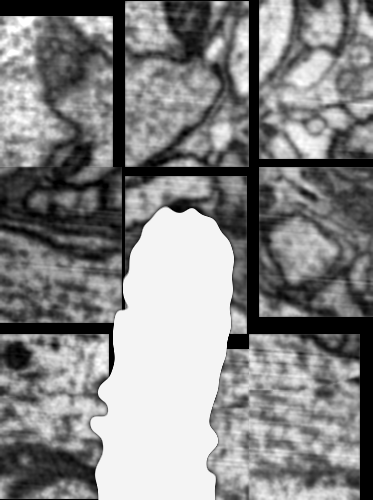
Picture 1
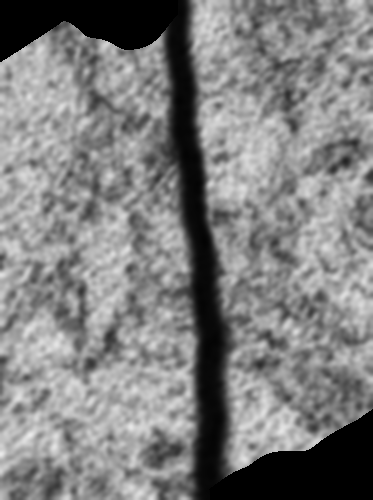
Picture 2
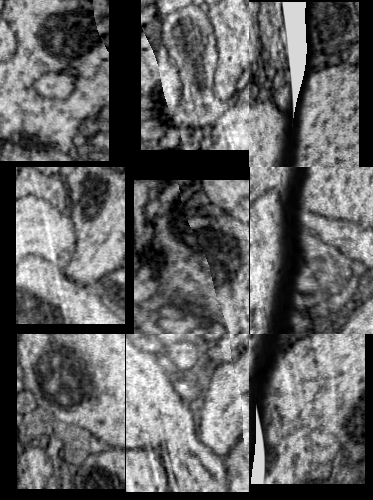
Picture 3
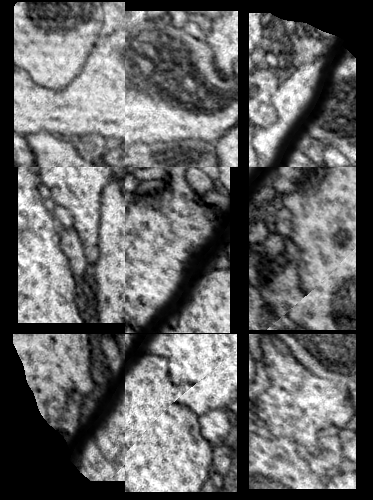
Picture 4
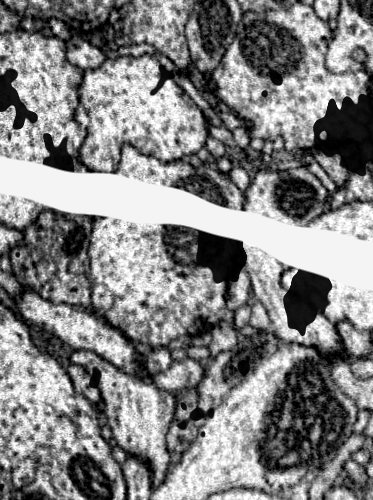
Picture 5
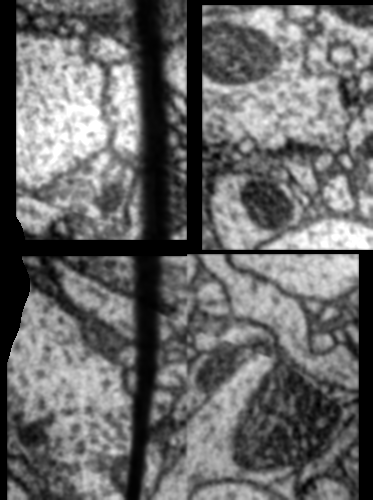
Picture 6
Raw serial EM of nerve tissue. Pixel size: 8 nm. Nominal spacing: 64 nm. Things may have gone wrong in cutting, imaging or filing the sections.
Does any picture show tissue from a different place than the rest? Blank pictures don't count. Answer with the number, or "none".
1

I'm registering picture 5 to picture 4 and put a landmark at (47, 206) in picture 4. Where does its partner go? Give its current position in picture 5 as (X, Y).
(98, 423)

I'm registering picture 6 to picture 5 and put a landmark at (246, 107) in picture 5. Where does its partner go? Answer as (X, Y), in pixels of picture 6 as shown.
(207, 113)

